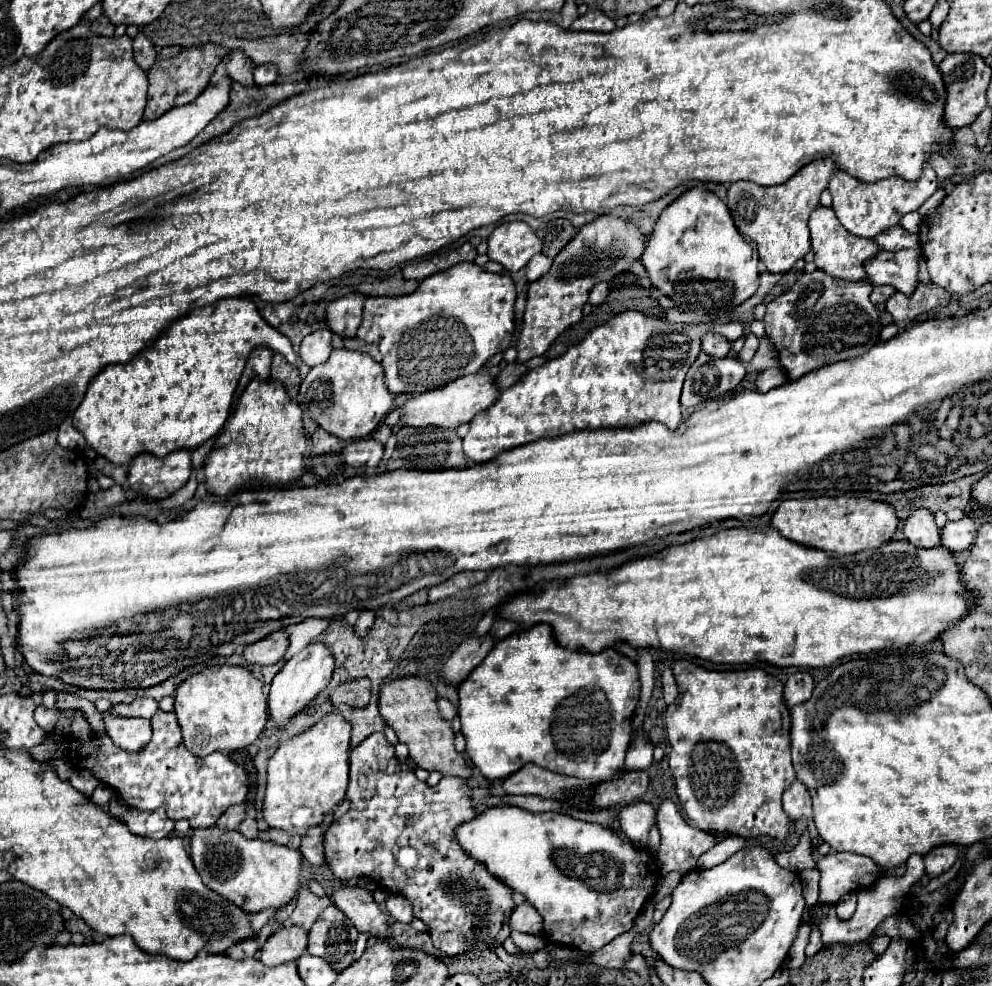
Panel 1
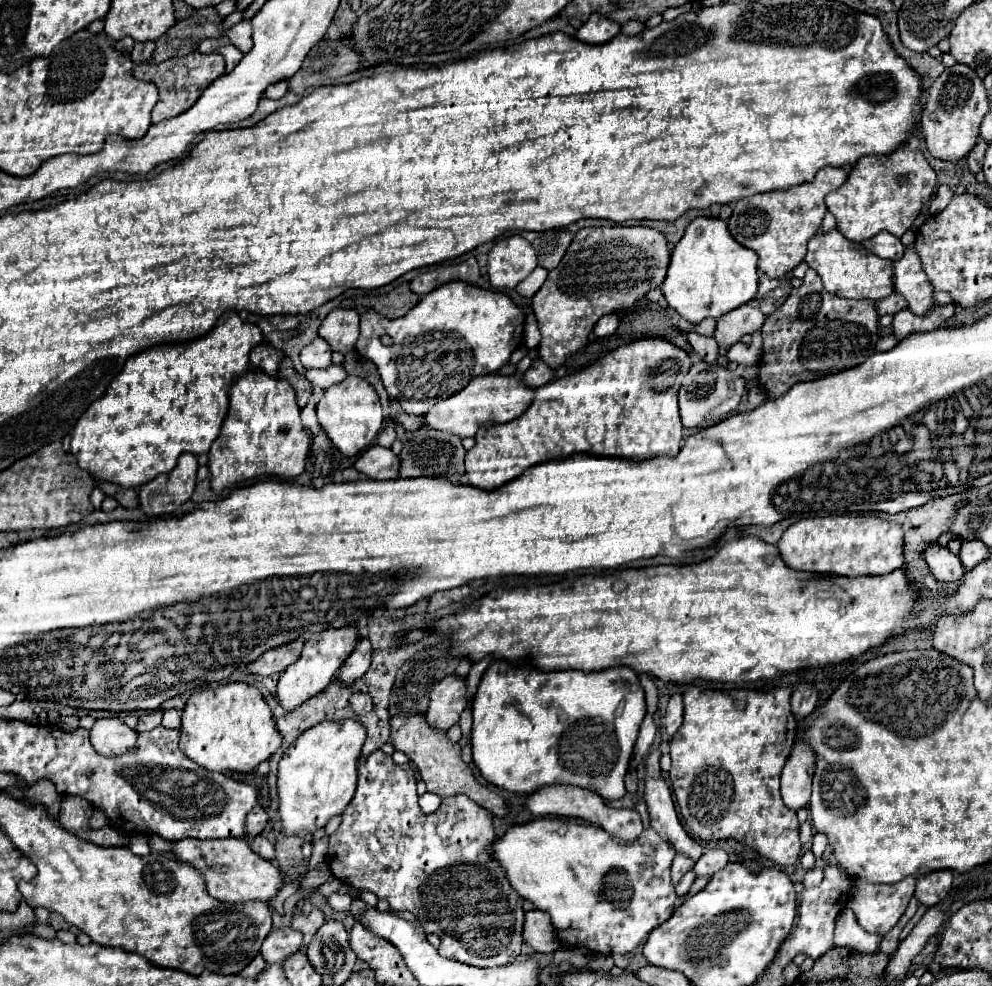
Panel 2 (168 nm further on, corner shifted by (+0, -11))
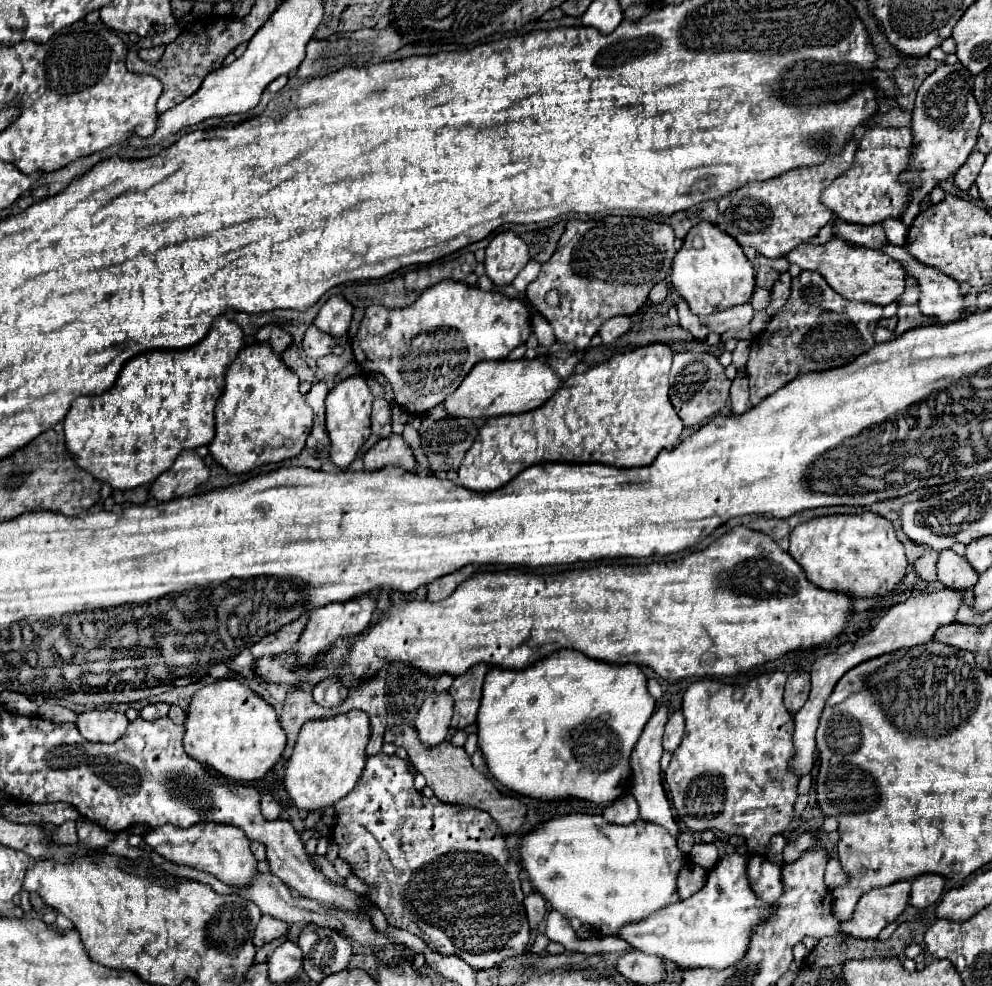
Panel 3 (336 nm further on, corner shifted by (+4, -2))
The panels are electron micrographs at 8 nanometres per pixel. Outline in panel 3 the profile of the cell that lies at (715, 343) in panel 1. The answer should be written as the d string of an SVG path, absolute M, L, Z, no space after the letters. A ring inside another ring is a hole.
M678 300L676 308L678 308L678 316L680 316L680 326L682 326L684 330L688 330L694 338L698 338L700 342L704 342L708 330L706 330L706 326L700 322L700 318L688 310L688 304L686 304L684 300Z

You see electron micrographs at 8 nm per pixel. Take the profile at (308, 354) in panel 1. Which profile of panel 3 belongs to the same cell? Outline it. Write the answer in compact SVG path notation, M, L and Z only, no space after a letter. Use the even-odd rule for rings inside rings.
M310 326L304 334L304 340L302 340L302 350L308 358L314 358L318 360L320 356L326 356L332 352L332 346L336 344L336 338L332 338L330 334L318 330L316 326Z

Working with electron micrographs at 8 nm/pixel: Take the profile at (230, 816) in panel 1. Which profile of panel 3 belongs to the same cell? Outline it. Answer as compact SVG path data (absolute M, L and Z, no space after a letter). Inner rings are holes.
M264 794L264 796L262 796L260 810L262 810L262 816L264 816L266 820L276 820L276 818L280 816L280 804L278 804L270 794Z

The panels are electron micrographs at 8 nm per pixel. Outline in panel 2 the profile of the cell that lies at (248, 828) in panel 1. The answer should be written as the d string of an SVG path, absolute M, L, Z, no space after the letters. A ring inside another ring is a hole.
M258 835L258 837L250 843L250 847L252 847L252 851L254 851L254 853L258 853L262 859L274 861L274 845L272 845L266 837Z

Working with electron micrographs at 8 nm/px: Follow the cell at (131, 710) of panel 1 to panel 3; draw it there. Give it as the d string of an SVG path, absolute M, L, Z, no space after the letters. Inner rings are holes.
M166 702L146 704L146 706L140 710L140 716L142 716L144 720L150 720L150 722L154 722L154 720L158 720L158 718L166 716L166 714L168 714L168 708L170 708L170 704L166 704Z

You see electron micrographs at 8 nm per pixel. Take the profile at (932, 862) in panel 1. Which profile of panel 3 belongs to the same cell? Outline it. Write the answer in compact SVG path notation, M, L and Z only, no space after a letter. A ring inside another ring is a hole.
M922 874L912 880L910 904L916 908L934 906L944 892L944 878L940 874Z

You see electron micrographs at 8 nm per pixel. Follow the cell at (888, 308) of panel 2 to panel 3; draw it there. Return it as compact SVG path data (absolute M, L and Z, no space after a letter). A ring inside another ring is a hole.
M908 276L908 280L906 280L906 292L898 300L898 304L916 304L916 302L918 302L918 284L916 284L916 280L912 280Z

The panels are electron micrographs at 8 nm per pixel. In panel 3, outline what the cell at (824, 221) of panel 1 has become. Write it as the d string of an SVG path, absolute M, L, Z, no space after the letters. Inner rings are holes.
M832 236L826 244L800 244L786 258L792 264L798 264L802 270L818 270L826 278L826 282L846 300L874 302L886 306L890 302L896 302L904 290L906 272L898 260L890 258L882 250L854 246L838 236Z

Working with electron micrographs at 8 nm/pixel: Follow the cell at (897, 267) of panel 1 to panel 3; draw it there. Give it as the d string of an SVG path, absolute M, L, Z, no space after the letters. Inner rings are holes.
M888 244L884 252L892 258L896 258L906 274L910 274L918 286L920 286L920 300L918 308L922 310L924 316L934 316L938 322L954 322L960 318L964 310L960 286L954 278L942 274L940 270L926 266L910 256L906 246L892 246Z

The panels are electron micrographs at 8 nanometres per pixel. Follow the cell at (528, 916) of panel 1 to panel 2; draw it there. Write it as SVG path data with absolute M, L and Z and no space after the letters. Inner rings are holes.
M528 911L524 923L524 941L538 953L554 953L560 949L560 939L546 911Z

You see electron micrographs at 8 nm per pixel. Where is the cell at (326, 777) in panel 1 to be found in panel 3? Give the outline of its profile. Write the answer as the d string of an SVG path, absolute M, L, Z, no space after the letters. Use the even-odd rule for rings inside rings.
M350 710L346 714L306 722L298 734L284 772L284 786L294 806L298 810L314 812L330 808L344 798L364 770L368 738L370 722L362 710Z

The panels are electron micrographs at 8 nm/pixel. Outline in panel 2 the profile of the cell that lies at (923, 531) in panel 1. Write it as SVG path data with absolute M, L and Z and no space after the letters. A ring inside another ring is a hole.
M936 543L924 551L924 559L926 559L932 575L936 577L936 581L954 583L954 581L960 581L962 575L966 573L960 563L960 557L950 553L946 547L938 547Z

